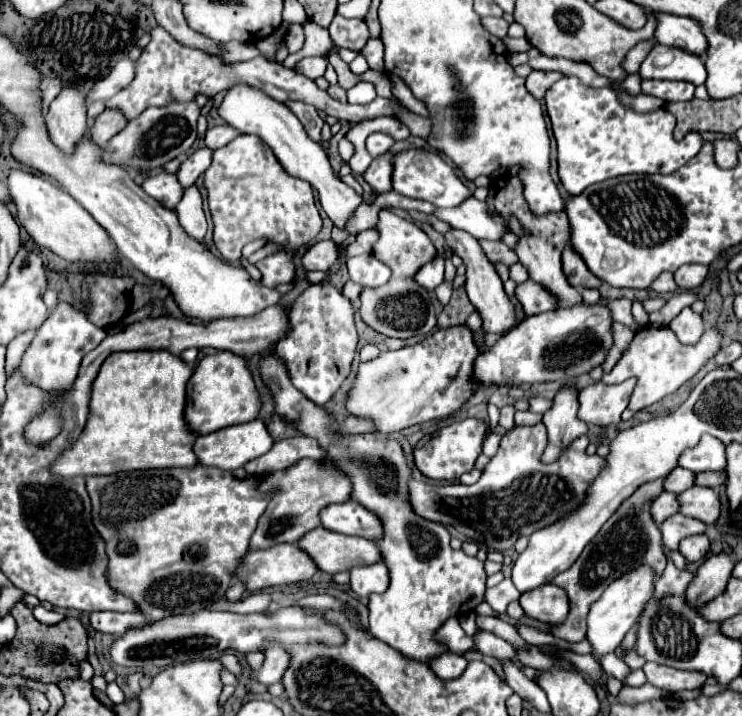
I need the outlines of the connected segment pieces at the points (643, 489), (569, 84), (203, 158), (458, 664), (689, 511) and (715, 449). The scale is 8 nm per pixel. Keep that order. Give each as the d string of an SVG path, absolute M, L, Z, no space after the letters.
M664 478L648 482L640 486L628 500L624 500L624 504L610 516L610 520L600 528L600 532L588 542L580 558L568 570L560 572L560 576L552 580L552 584L566 590L568 600L570 600L570 612L564 624L548 624L550 634L554 638L566 640L566 642L584 640L586 638L586 616L588 616L590 604L594 604L602 596L602 592L608 588L608 584L620 578L622 574L642 564L652 566L658 574L664 572L668 560L664 554L660 530L650 516L650 504L662 492L662 482Z
M576 76L560 78L544 96L546 112L552 122L552 132L558 144L558 174L562 186L568 194L578 196L584 188L604 182L608 178L616 178L622 174L670 174L684 166L700 148L682 146L672 138L672 130L676 126L676 118L668 110L656 110L650 114L638 114L624 108L618 102L618 96L612 88L586 88L580 84Z
M202 148L202 150L196 150L194 154L190 154L182 162L180 170L176 172L178 182L182 184L182 188L192 186L198 180L198 176L204 174L204 170L210 166L210 162L212 162L212 150L208 150L208 148Z
M444 652L436 658L430 660L430 668L432 672L440 678L440 680L452 680L452 678L458 678L464 668L466 668L466 658L464 656L458 656L458 654L450 654L450 652Z
M692 486L678 494L680 500L680 514L688 518L696 518L704 524L714 524L720 514L720 500L718 494L704 486Z
M704 434L700 444L696 444L696 448L684 450L684 456L680 456L678 466L690 472L718 472L726 468L726 446L716 440L710 434Z

